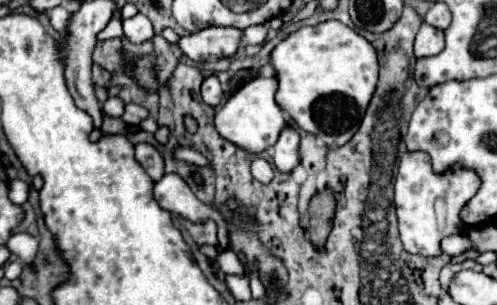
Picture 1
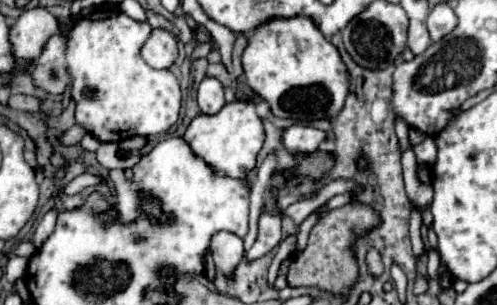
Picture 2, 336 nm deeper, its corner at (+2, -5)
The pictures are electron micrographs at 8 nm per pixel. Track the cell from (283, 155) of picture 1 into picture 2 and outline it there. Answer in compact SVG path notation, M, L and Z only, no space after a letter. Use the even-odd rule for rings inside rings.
M290 125L282 133L282 143L286 151L290 151L294 157L298 155L310 155L318 149L318 145L324 141L324 131L304 127L304 125Z

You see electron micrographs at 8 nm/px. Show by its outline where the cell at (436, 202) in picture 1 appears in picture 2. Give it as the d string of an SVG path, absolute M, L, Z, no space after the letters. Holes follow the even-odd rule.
M426 137L420 145L414 147L414 153L416 153L416 161L420 167L430 167L436 159L436 143L432 137Z

